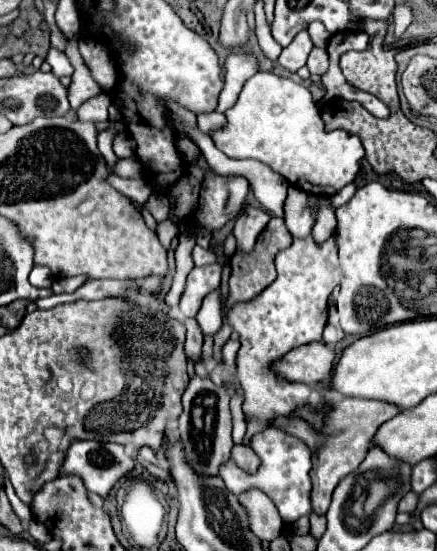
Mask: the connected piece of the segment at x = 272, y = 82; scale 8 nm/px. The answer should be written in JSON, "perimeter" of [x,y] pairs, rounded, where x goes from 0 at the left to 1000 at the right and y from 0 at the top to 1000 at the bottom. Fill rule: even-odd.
{"perimeter":[[[588,131],[584,138],[574,138],[561,149],[538,192],[515,203],[515,214],[515,229],[483,240],[483,250],[506,276],[515,276],[524,287],[579,287],[606,294],[661,334],[716,356],[767,356],[789,334],[812,327],[826,301],[826,287],[835,283],[822,247],[799,243],[789,236],[739,236],[739,218],[721,196],[712,167],[693,152],[680,152],[625,131]]]}

